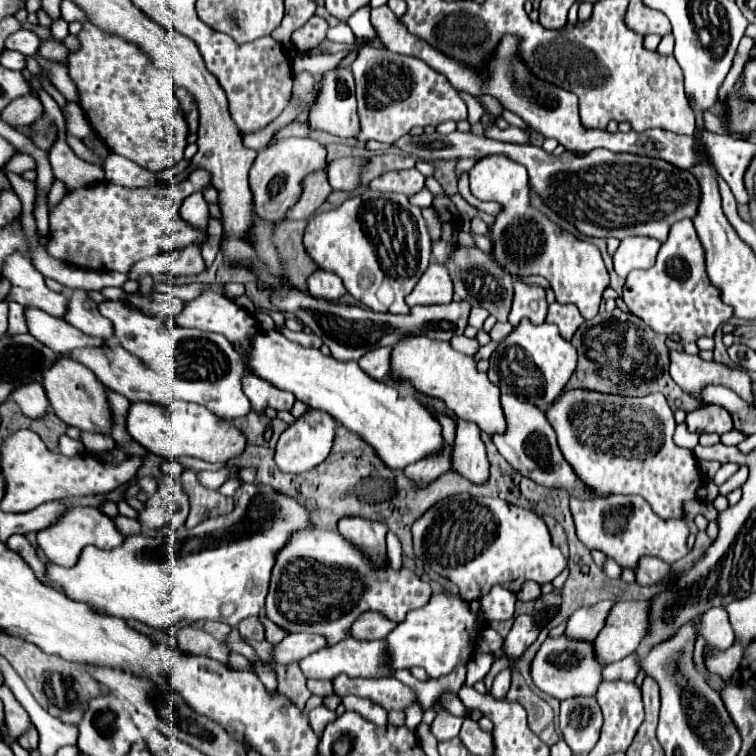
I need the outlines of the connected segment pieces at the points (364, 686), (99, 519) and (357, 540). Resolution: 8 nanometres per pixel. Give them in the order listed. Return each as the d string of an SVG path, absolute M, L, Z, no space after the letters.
M340 674L332 680L334 694L338 696L362 696L380 704L386 710L406 710L416 702L416 694L412 688L400 684L394 678L384 680L368 680L368 678L348 678Z
M70 506L68 512L60 518L58 526L52 526L52 528L46 528L44 532L38 532L38 546L44 552L44 556L52 564L66 566L66 568L72 568L78 562L82 548L88 544L94 544L94 546L104 548L104 550L112 550L112 548L118 548L120 544L124 544L124 540L126 540L126 536L122 532L118 532L112 518L108 518L100 510L78 508L78 506Z
M344 516L338 520L338 532L354 544L360 544L360 548L374 556L374 560L380 560L380 556L386 554L384 536L388 532L388 526L384 522L366 520L360 516Z

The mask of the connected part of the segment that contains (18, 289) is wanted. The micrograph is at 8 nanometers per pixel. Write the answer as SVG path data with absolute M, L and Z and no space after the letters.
M18 252L10 254L2 266L1 275L10 280L10 292L4 298L6 302L14 300L26 308L32 306L56 318L64 316L68 298L64 294L52 292L44 284L44 276L34 268L28 256Z

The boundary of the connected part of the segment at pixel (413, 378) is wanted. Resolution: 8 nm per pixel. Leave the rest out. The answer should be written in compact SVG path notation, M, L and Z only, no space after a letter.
M412 336L400 340L392 348L388 378L404 379L412 384L418 394L442 400L446 408L452 410L458 418L476 422L480 430L490 436L492 432L502 432L502 428L506 428L504 412L500 408L500 390L488 380L486 372L480 372L476 368L474 358L456 352L450 342L432 340L426 336Z

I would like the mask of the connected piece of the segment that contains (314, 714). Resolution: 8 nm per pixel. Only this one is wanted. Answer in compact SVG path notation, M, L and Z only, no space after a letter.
M320 706L320 708L314 708L308 712L308 720L310 720L310 726L316 732L316 736L322 736L324 728L336 720L336 714L332 710L328 710L326 706Z

